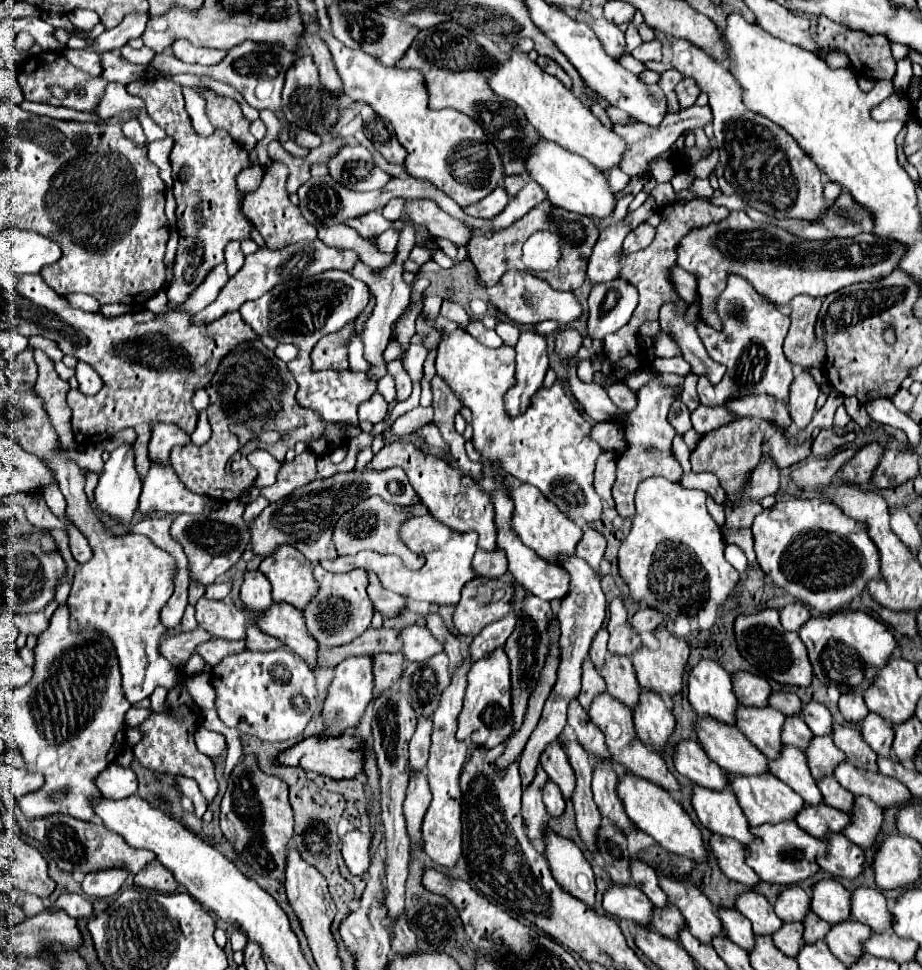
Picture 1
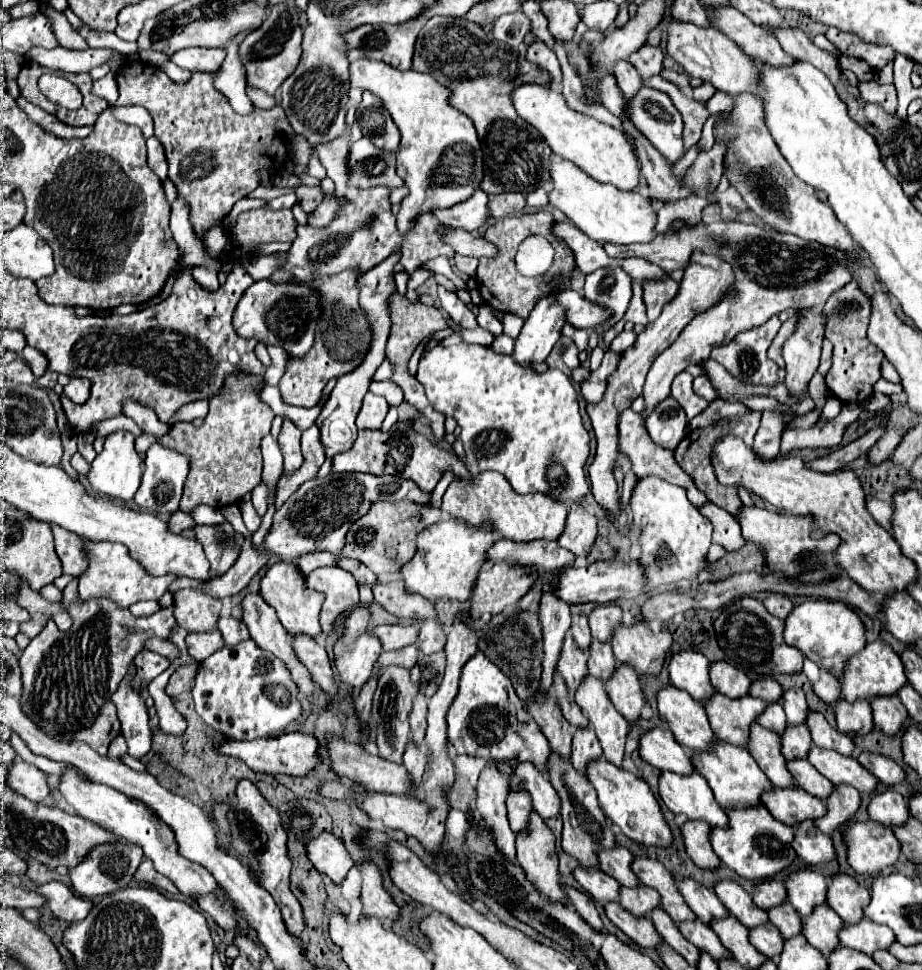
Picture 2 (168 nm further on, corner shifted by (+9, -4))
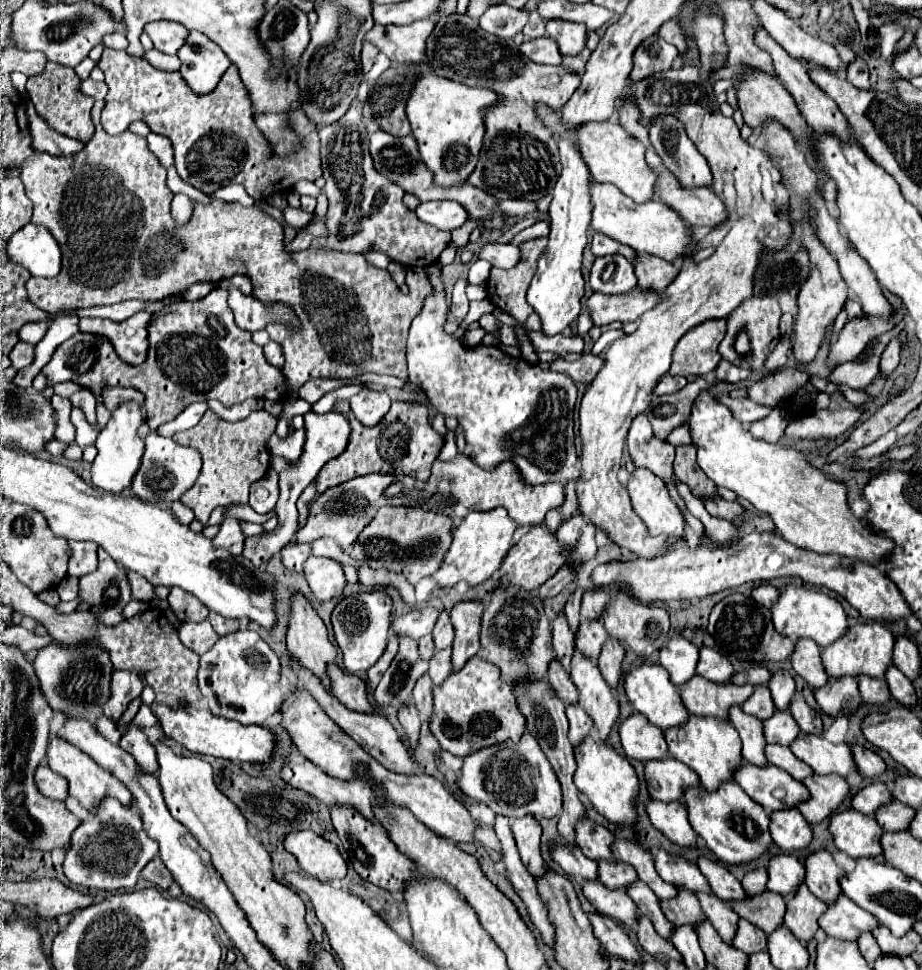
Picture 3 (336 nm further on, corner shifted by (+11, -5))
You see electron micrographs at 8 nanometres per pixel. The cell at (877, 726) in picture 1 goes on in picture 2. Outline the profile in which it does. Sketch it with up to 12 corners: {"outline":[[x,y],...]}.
{"outline":[[840,698],[832,704],[838,730],[866,734],[874,726],[870,704]]}

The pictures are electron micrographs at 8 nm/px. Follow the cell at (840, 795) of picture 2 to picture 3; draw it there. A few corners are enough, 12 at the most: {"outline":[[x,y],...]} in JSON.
{"outline":[[840,775],[804,781],[810,799],[796,805],[810,825],[834,815],[850,795]]}

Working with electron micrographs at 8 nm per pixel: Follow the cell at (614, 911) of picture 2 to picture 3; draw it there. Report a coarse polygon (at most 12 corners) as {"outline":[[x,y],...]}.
{"outline":[[600,881],[582,885],[592,907],[626,927],[638,923],[634,901]]}

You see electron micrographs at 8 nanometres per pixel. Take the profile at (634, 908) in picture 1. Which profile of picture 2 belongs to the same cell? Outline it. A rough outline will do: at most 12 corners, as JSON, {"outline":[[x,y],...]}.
{"outline":[[578,866],[576,882],[598,902],[618,898],[620,884],[602,870]]}

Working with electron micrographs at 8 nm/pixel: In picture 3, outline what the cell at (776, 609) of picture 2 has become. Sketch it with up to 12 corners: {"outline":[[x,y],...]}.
{"outline":[[772,585],[752,589],[750,597],[772,609],[780,591]]}

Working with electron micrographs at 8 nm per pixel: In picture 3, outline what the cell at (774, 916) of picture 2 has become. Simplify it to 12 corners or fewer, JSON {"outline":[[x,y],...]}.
{"outline":[[772,891],[732,903],[768,935],[784,925],[784,897]]}

